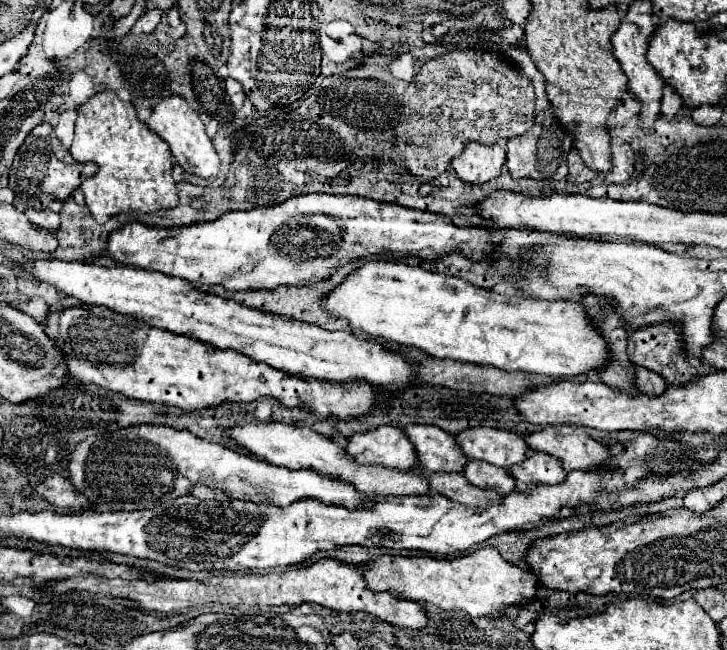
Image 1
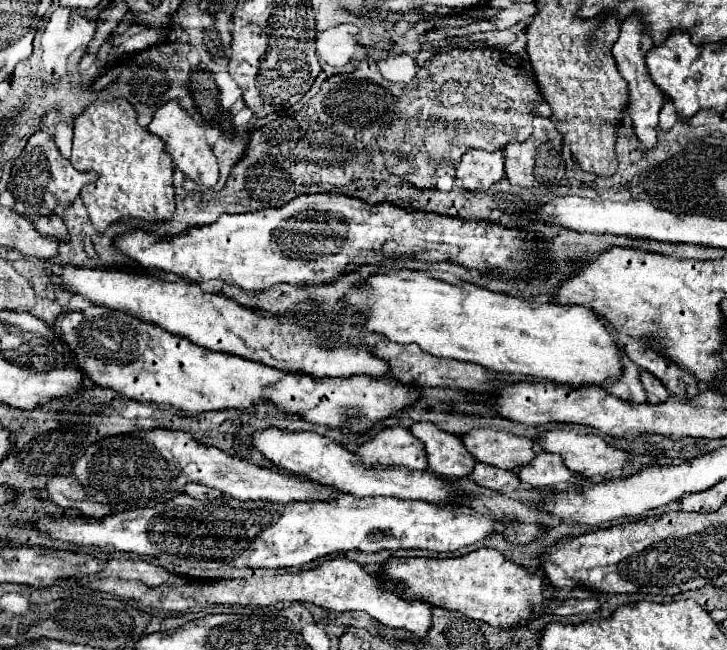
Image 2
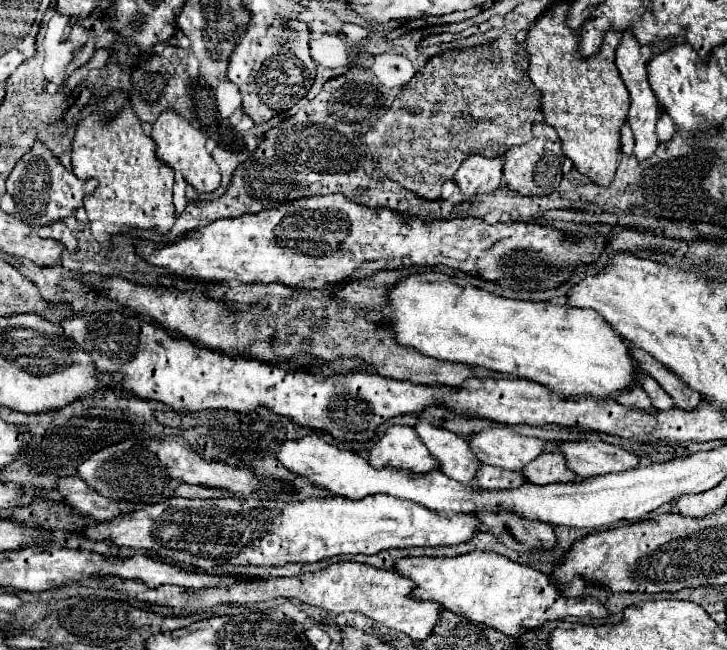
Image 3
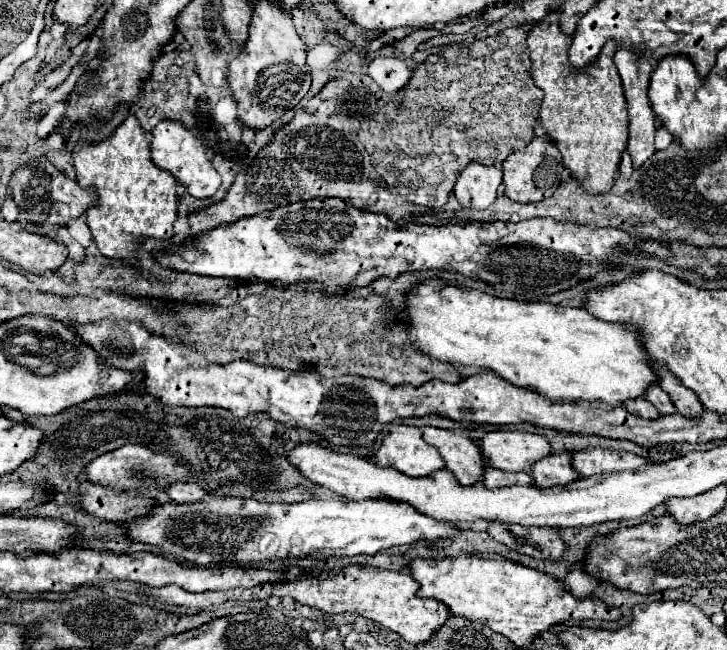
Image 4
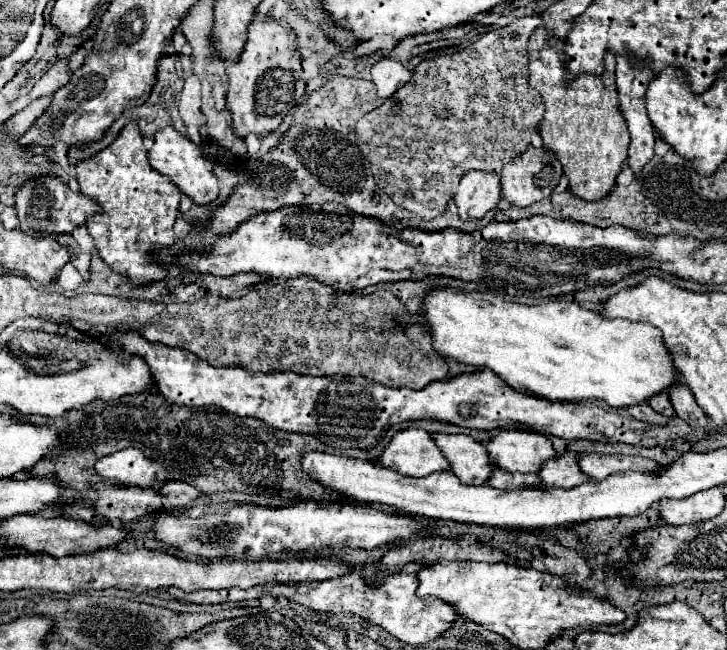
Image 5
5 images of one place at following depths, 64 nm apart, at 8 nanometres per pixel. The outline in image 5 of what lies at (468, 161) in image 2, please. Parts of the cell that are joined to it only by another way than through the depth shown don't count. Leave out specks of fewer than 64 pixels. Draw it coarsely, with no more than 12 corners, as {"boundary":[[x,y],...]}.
{"boundary":[[466,172],[454,198],[466,222],[500,202],[496,172]]}

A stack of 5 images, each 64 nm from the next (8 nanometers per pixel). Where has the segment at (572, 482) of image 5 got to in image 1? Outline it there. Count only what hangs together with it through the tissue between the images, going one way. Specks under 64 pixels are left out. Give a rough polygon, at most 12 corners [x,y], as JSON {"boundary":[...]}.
{"boundary":[[532,452],[510,468],[516,482],[560,484],[566,470],[560,460]]}

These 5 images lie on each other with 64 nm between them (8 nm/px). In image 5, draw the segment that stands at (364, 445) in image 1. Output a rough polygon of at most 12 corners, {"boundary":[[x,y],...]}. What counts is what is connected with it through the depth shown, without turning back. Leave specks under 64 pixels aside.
{"boundary":[[398,432],[380,464],[404,476],[450,470],[432,434]]}

